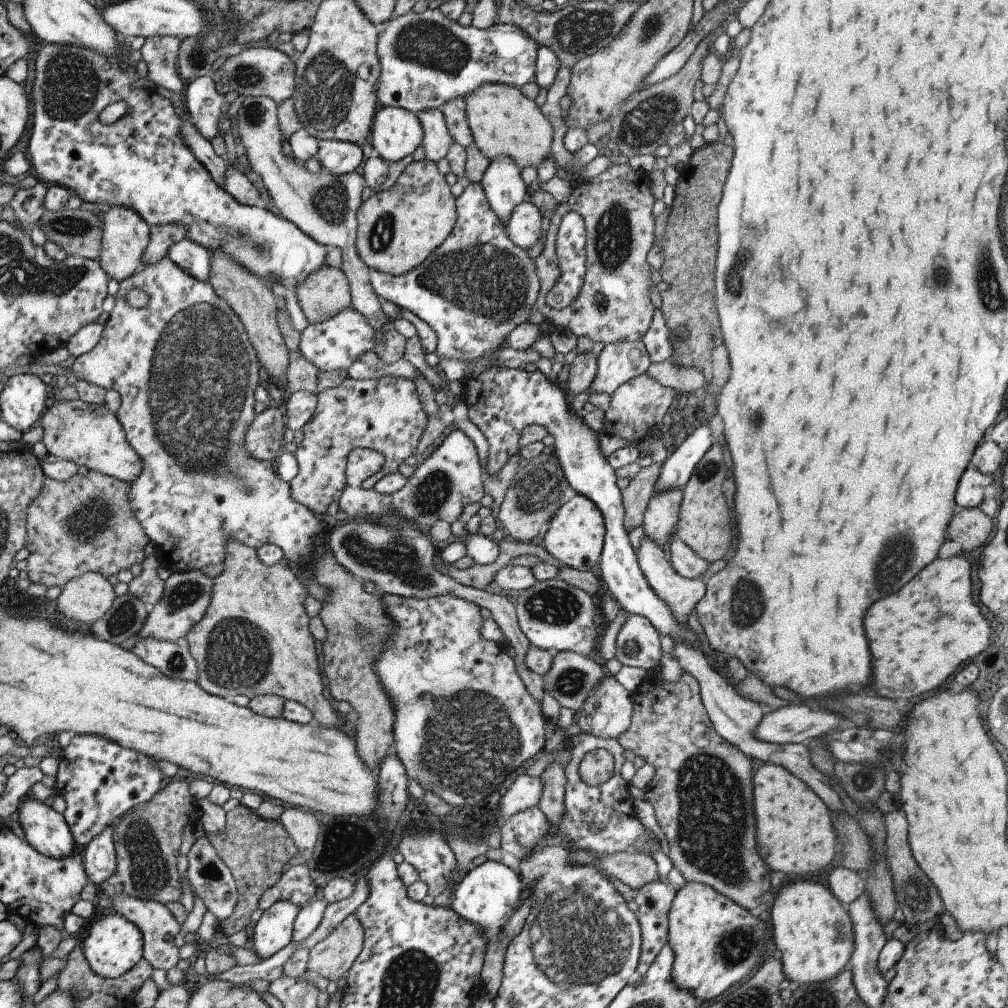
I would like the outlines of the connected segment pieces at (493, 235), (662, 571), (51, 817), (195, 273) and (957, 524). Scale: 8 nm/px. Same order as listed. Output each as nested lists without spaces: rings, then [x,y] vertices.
[[[479,183],[464,184],[463,191],[455,198],[455,208],[456,220],[451,232],[419,266],[397,276],[370,270],[368,278],[377,296],[403,310],[409,310],[435,332],[435,352],[438,358],[471,362],[485,354],[507,348],[503,344],[503,340],[507,340],[507,334],[515,325],[526,323],[529,314],[535,311],[538,278],[533,260],[525,250],[519,249],[509,240],[506,226],[497,220],[497,216],[489,208]]]
[[[642,536],[643,539],[639,542],[637,550],[635,550],[636,560],[638,562],[639,570],[641,570],[647,584],[653,592],[657,594],[665,602],[665,606],[669,608],[669,612],[677,618],[677,622],[681,624],[687,624],[687,616],[689,612],[693,610],[696,602],[703,596],[705,592],[706,579],[709,578],[713,573],[721,570],[725,566],[724,560],[717,560],[708,563],[707,572],[701,576],[701,578],[686,579],[679,576],[673,568],[671,568],[669,561],[663,550],[651,542],[651,538]]]
[[[30,794],[17,802],[17,820],[23,838],[39,854],[57,860],[75,852],[75,841],[63,815]]]
[[[181,238],[169,246],[166,257],[196,280],[208,282],[209,255],[203,246],[191,242],[187,238]]]
[[[978,507],[961,508],[955,512],[947,526],[949,540],[957,542],[963,552],[970,552],[981,546],[991,532],[992,518],[985,515]]]

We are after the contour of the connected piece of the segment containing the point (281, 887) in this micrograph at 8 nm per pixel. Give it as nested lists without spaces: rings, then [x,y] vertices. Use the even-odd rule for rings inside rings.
[[[303,862],[291,863],[283,876],[261,892],[257,909],[267,910],[275,900],[291,900],[291,904],[305,904],[316,897],[318,891]]]

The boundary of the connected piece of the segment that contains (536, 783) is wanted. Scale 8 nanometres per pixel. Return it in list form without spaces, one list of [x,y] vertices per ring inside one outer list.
[[[520,773],[499,799],[497,808],[493,812],[497,812],[499,819],[504,819],[519,812],[519,810],[531,808],[539,802],[541,792],[543,792],[541,778]]]

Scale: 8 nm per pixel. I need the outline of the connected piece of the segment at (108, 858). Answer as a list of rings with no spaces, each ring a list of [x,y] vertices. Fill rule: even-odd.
[[[143,806],[132,808],[127,814],[117,817],[113,824],[109,824],[99,836],[95,836],[87,844],[87,848],[83,852],[83,868],[87,876],[86,879],[95,886],[100,885],[109,876],[113,876],[116,871],[117,862],[115,860],[114,840],[112,838],[115,826],[119,825],[121,819],[125,819],[127,816],[131,817],[133,809],[140,810],[141,807]]]

